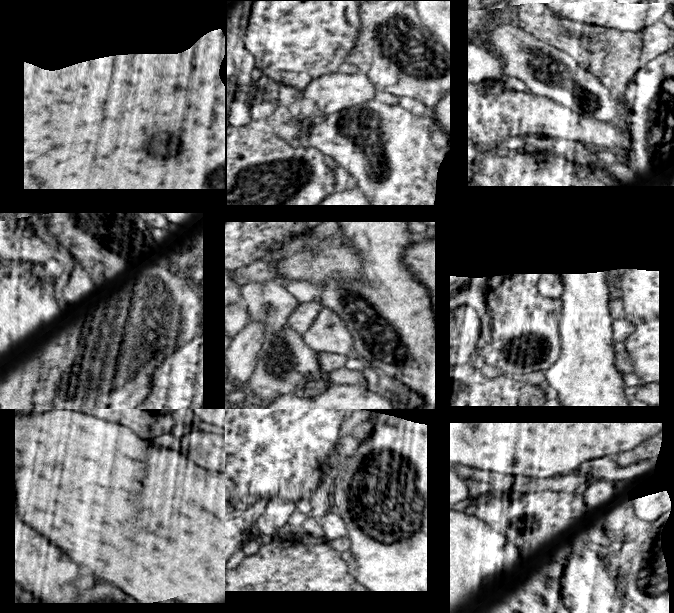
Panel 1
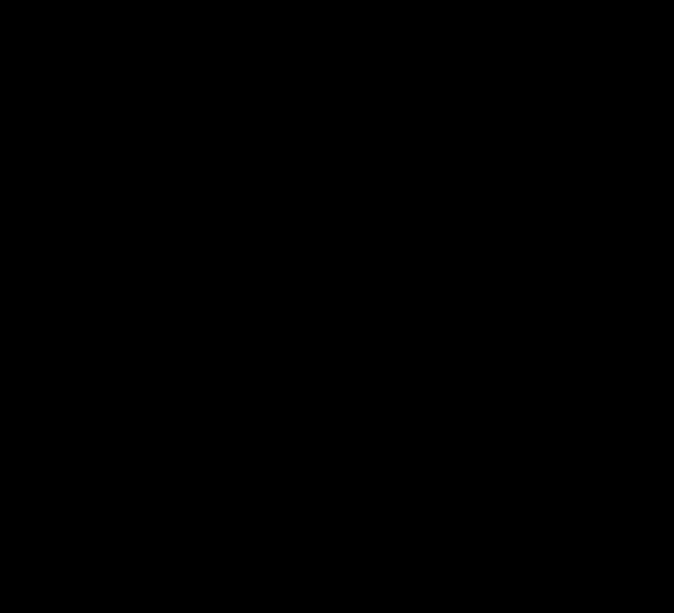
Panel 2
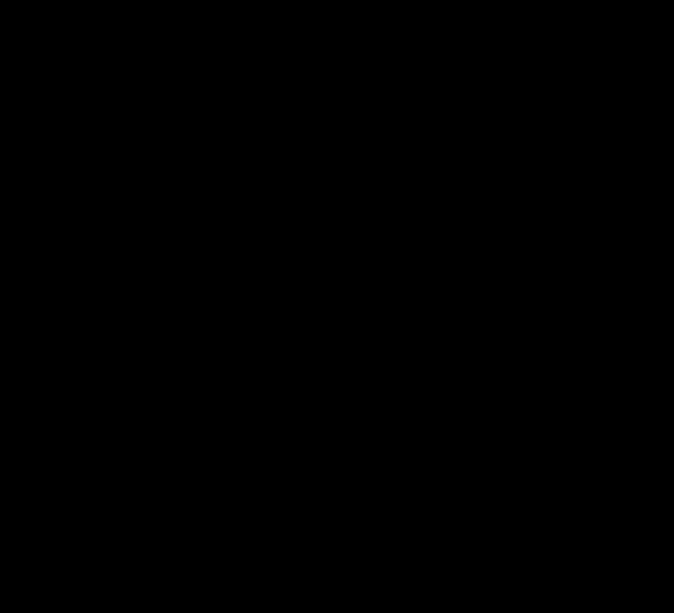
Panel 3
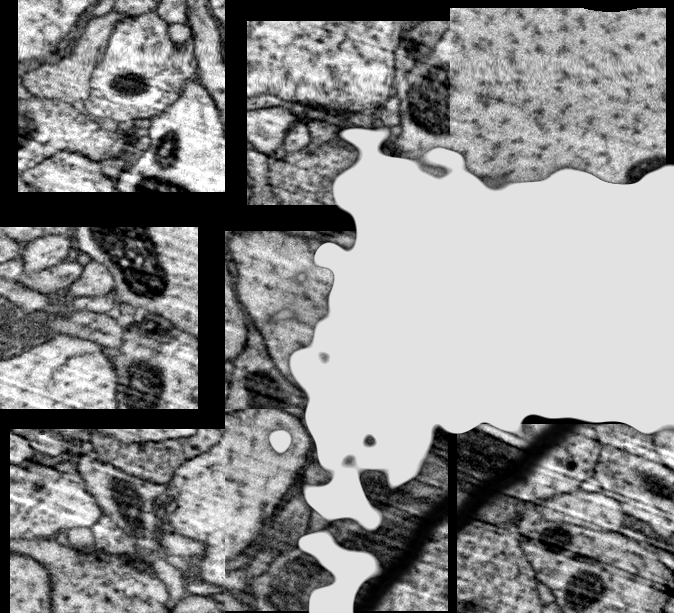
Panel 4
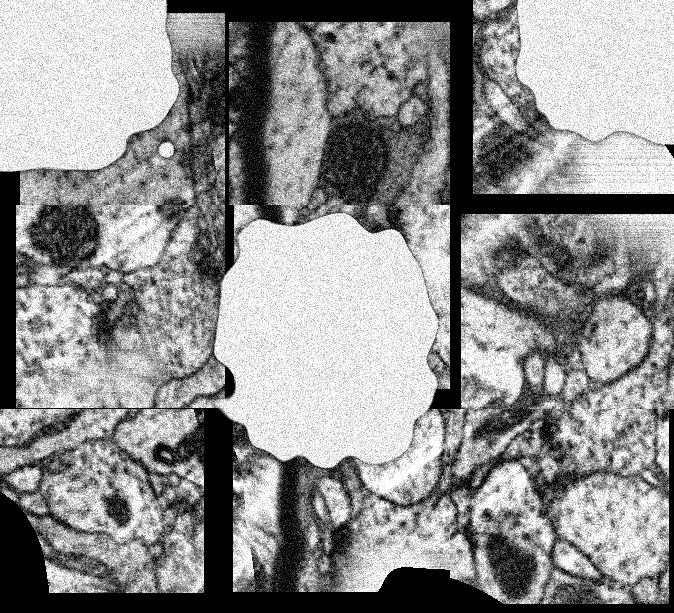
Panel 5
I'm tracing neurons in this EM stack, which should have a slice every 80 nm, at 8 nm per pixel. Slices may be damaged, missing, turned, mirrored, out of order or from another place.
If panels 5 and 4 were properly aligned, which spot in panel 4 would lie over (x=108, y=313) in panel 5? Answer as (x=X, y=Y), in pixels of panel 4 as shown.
(x=350, y=122)

